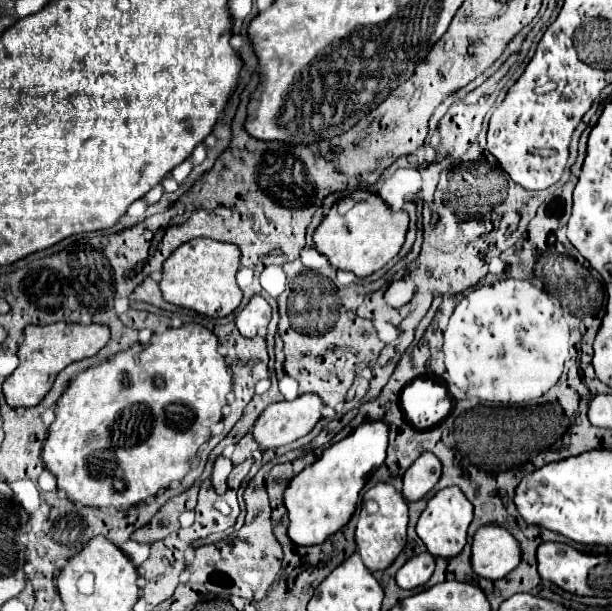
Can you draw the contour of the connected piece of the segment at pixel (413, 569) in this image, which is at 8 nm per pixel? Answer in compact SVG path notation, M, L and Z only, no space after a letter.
M430 553L416 555L408 559L396 573L396 583L400 589L422 587L434 573L434 557Z

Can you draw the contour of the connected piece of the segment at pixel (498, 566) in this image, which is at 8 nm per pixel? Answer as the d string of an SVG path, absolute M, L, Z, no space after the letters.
M482 527L474 535L470 563L478 579L498 581L520 563L520 545L502 527Z

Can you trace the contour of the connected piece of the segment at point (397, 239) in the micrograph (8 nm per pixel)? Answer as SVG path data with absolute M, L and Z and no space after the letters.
M354 191L350 197L344 197L336 201L330 209L330 213L324 217L320 227L314 233L314 245L316 249L328 257L334 269L352 271L356 277L368 277L380 267L384 267L392 257L398 255L398 251L404 245L404 237L408 231L408 213L406 211L392 211L382 197L378 197L372 191Z

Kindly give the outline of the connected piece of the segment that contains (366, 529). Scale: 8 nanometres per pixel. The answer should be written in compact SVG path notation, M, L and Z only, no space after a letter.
M378 483L366 492L363 507L367 513L360 515L356 527L356 547L362 555L362 563L368 571L384 571L394 563L400 551L406 547L406 525L408 525L408 505L392 485Z

